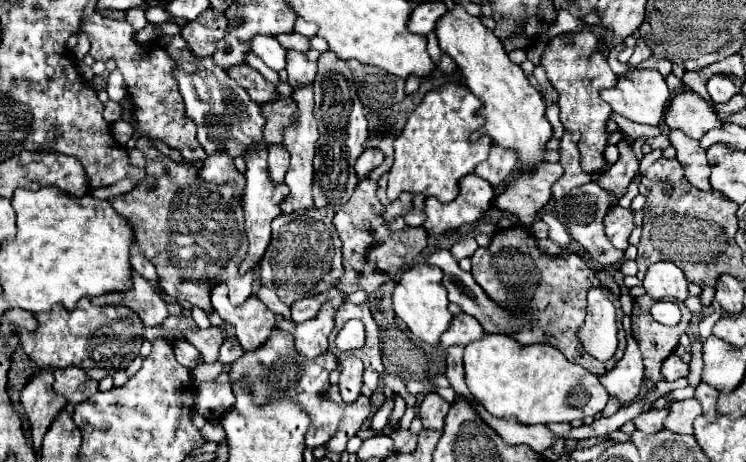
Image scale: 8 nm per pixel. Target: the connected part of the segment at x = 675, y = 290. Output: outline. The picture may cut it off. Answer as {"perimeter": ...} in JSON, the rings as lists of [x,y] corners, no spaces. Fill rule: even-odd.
{"perimeter":[[[673,262],[651,264],[649,270],[647,270],[647,274],[645,274],[643,288],[655,300],[671,296],[671,298],[683,302],[689,296],[685,274]]]}

